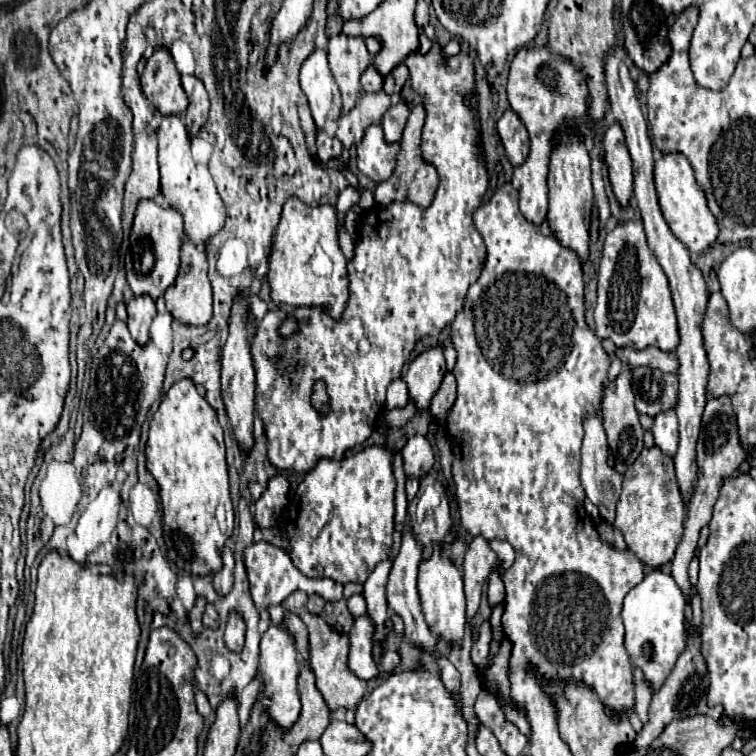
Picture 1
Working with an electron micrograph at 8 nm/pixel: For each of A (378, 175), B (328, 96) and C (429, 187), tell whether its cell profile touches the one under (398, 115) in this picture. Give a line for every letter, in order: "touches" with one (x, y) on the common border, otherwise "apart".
A: touches (385, 138)
B: apart
C: touches (404, 127)

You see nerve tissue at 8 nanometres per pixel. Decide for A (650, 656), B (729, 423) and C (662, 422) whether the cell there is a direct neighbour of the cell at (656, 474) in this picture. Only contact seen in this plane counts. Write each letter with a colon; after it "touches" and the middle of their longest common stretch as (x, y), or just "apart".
A: touches (656, 567)
B: touches (681, 536)
C: touches (663, 451)

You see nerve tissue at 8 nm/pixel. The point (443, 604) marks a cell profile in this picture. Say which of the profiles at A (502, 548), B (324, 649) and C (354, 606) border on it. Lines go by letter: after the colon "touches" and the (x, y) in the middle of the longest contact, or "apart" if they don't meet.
A: apart
B: apart
C: apart

